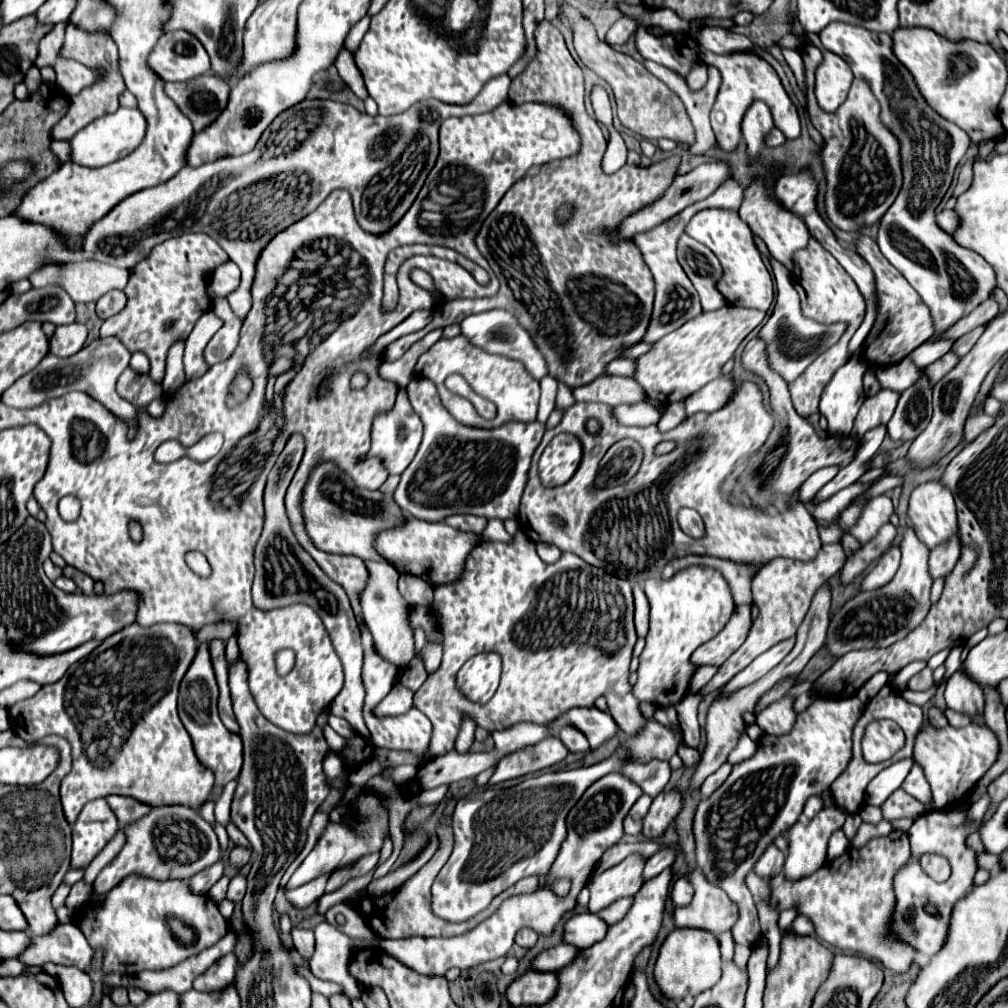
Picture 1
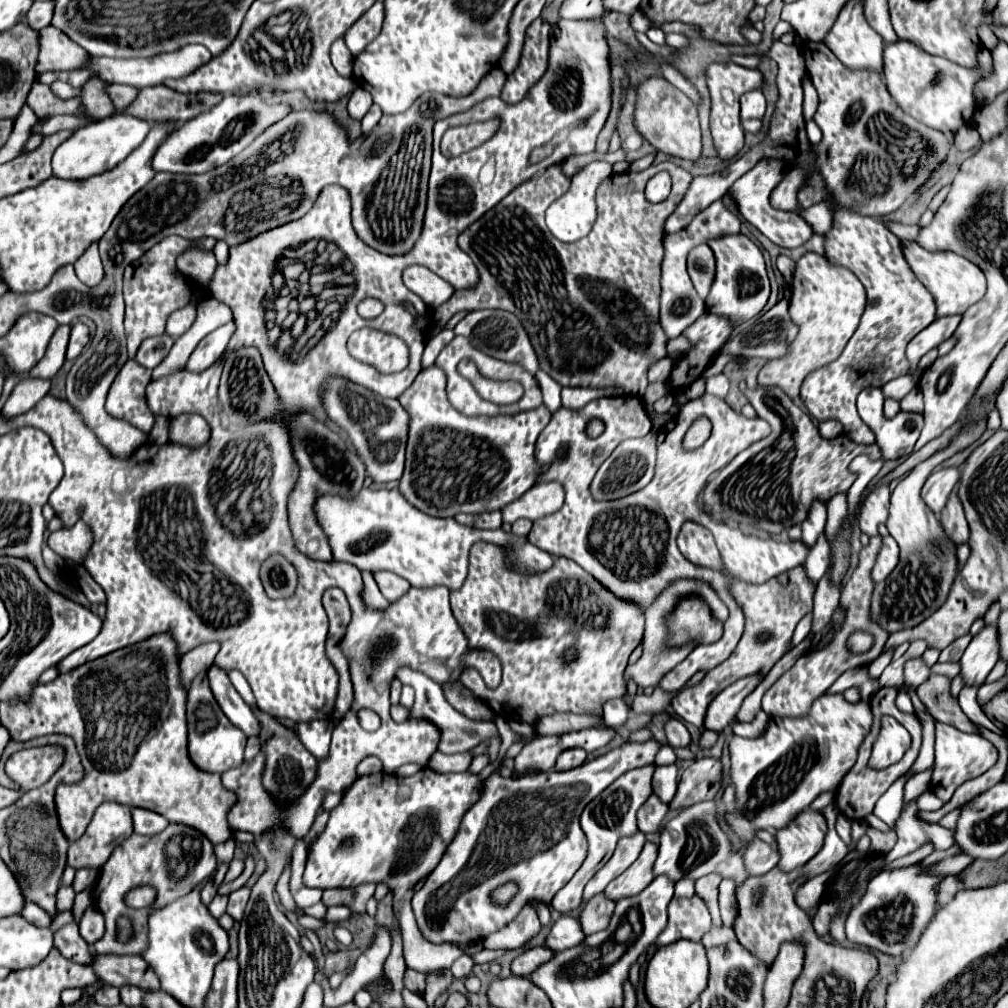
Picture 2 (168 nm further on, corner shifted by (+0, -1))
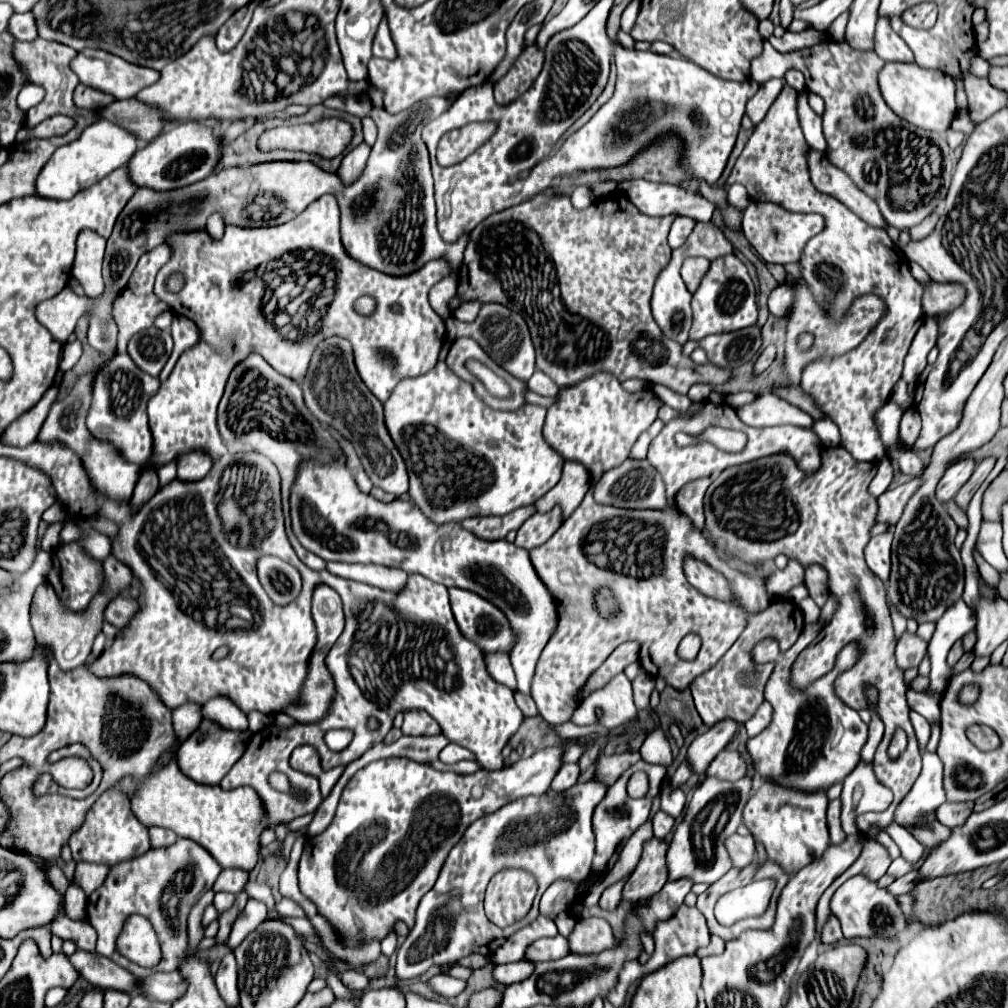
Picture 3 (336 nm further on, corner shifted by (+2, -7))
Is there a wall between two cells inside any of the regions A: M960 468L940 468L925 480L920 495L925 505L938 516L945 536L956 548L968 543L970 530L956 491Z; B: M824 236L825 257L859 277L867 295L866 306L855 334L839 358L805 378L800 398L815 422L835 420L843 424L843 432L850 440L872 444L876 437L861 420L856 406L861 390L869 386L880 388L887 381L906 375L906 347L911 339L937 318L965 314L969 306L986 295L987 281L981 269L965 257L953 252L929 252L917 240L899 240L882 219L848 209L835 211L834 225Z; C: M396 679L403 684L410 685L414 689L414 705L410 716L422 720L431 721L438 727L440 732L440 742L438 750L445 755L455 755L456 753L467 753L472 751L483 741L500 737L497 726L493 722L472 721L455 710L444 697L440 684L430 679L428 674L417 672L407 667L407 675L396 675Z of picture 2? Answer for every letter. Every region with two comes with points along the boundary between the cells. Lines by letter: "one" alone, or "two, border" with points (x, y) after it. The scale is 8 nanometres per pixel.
A: two, border (954, 488), (949, 494), (948, 501), (937, 515)
B: two, border (900, 240), (902, 256), (910, 270), (932, 297), (937, 317)
C: one

